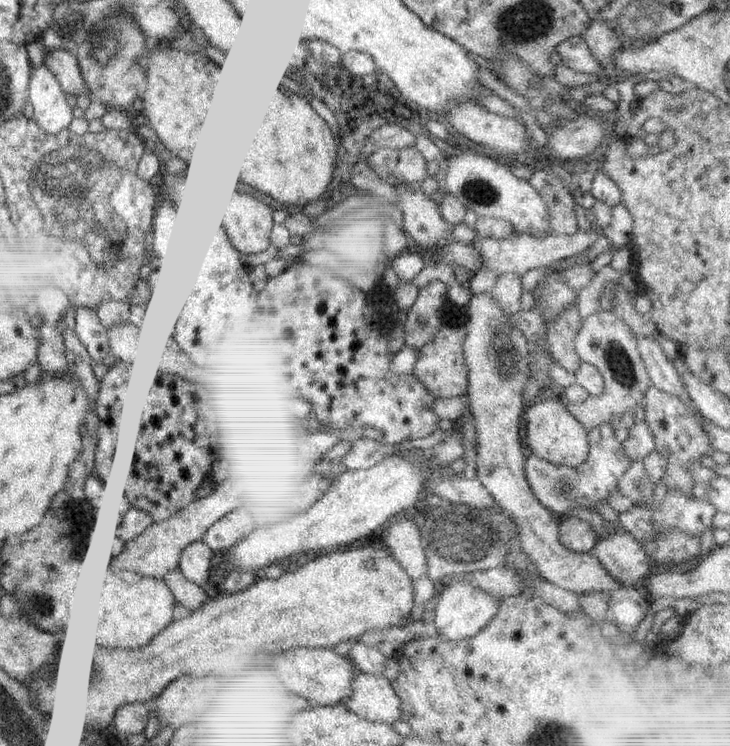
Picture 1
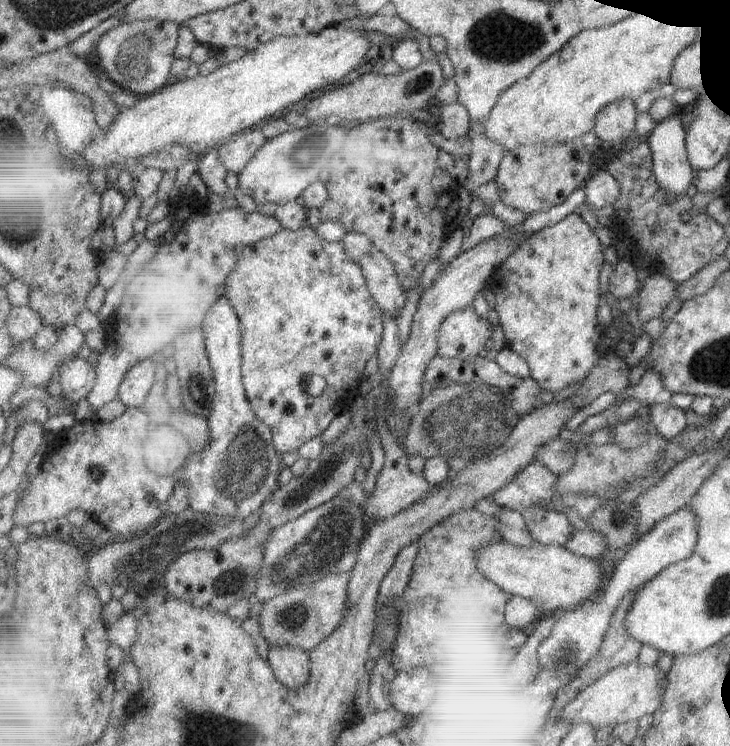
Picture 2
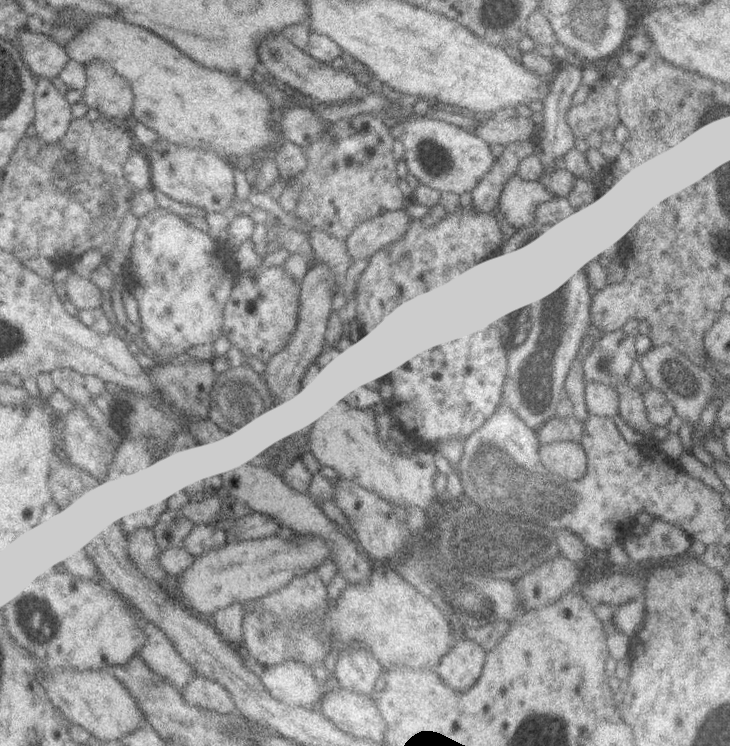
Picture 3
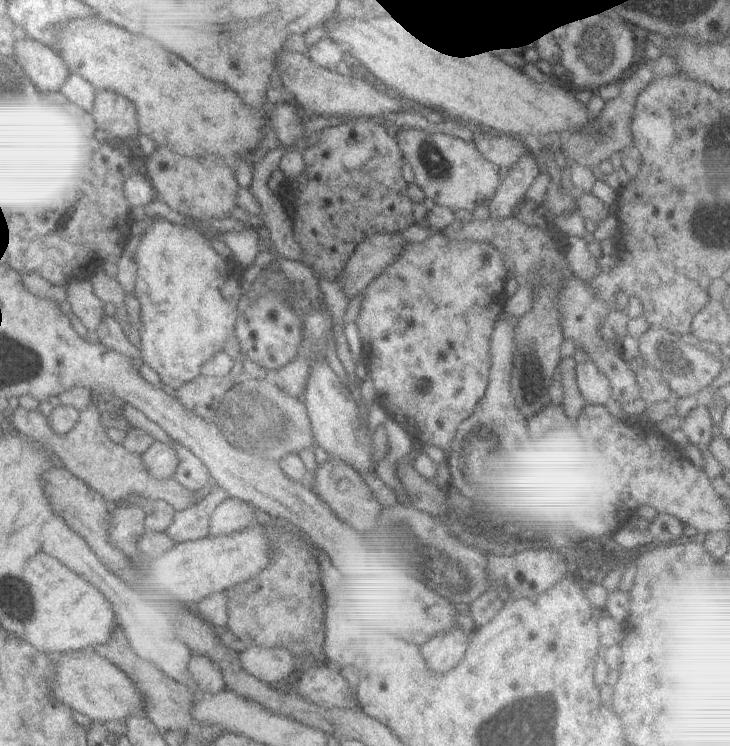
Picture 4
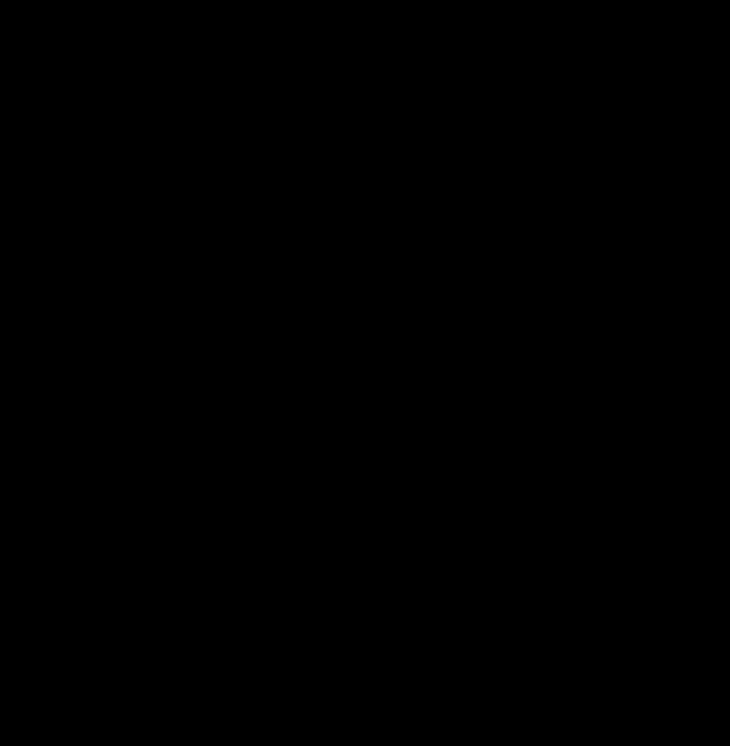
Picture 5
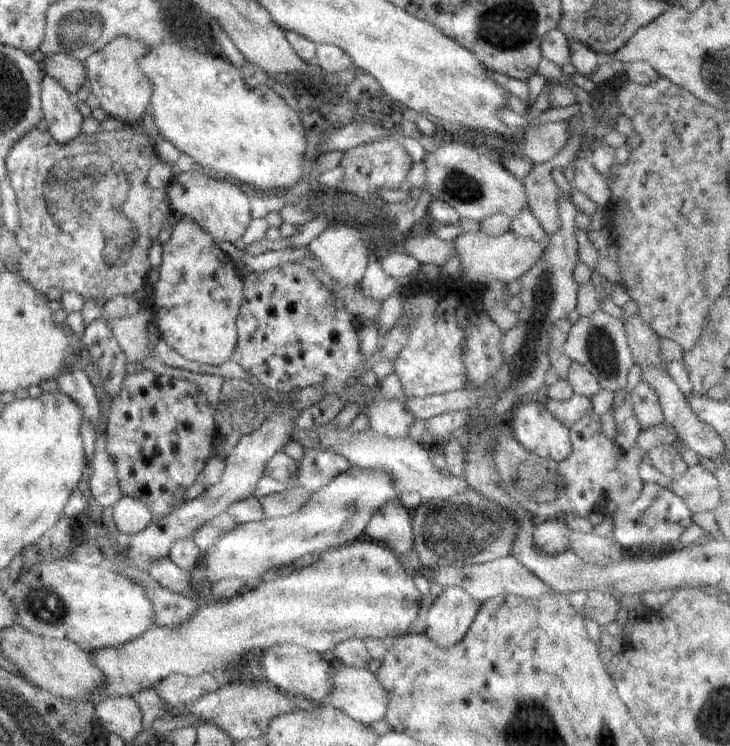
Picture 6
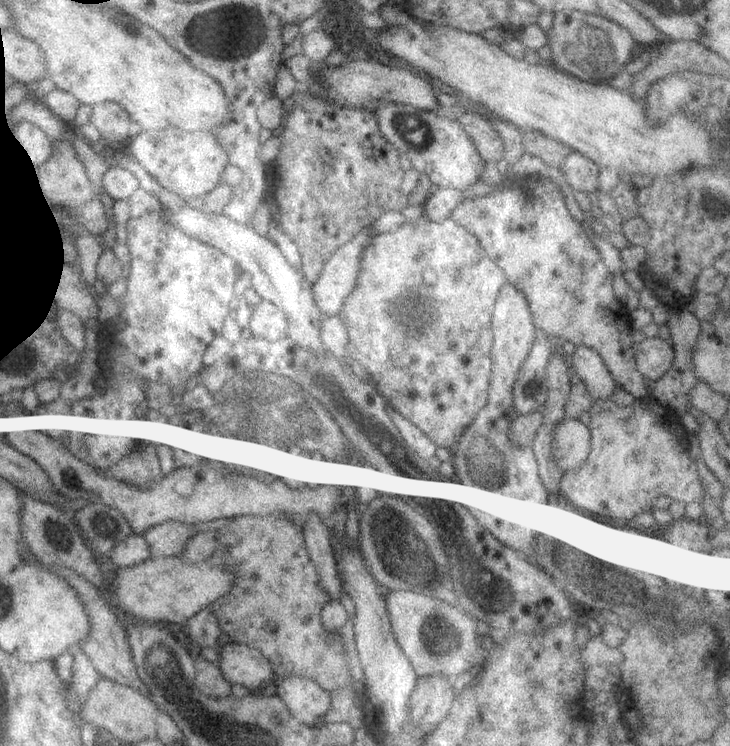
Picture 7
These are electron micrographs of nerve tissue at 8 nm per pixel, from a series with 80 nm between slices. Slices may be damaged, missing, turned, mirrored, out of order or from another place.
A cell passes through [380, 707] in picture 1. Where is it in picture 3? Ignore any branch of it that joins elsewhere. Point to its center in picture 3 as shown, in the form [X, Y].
[358, 716]

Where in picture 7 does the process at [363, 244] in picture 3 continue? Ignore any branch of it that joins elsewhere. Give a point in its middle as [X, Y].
[341, 272]

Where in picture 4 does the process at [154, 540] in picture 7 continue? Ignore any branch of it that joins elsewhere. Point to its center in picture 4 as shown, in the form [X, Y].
[192, 524]

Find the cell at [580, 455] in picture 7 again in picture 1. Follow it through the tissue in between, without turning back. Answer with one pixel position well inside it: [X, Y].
[554, 435]

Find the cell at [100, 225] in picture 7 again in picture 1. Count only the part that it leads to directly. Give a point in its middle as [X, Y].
[50, 108]

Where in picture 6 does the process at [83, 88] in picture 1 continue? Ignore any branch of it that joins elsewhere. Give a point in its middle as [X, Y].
[70, 73]

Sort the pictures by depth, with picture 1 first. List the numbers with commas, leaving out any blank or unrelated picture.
1, 6, 3, 4, 2, 7

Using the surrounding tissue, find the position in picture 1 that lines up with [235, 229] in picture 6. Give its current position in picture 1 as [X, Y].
[257, 235]

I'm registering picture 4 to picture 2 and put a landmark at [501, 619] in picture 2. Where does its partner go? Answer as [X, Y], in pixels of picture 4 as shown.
[228, 619]

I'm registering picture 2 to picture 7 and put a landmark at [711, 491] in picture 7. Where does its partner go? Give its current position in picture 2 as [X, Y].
[21, 509]

